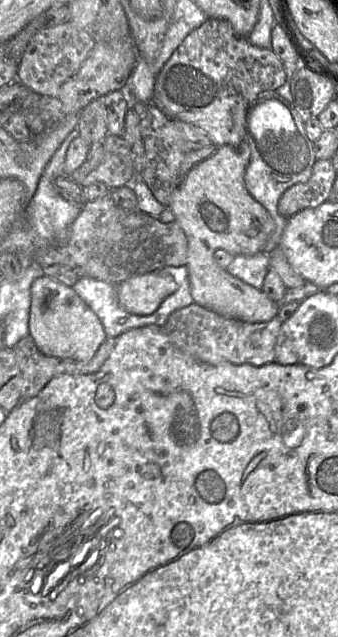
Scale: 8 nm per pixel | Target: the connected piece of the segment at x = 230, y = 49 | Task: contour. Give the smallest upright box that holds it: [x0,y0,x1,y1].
[153,18,287,145]

